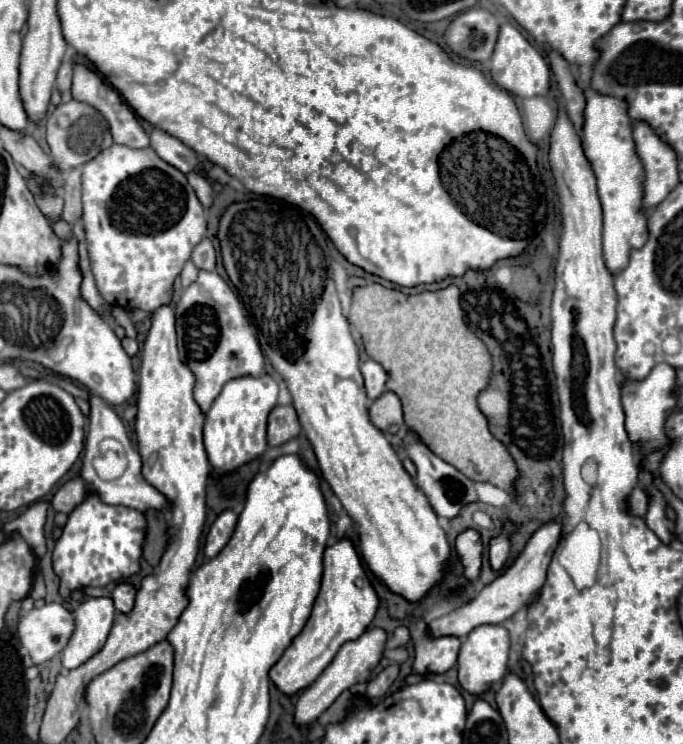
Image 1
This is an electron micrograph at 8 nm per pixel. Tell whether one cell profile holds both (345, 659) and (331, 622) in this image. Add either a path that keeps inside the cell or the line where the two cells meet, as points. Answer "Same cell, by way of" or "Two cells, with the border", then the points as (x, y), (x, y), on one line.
Two cells, with the border (314, 683), (336, 657), (338, 650), (346, 642), (359, 638), (364, 633), (364, 630), (370, 627)

